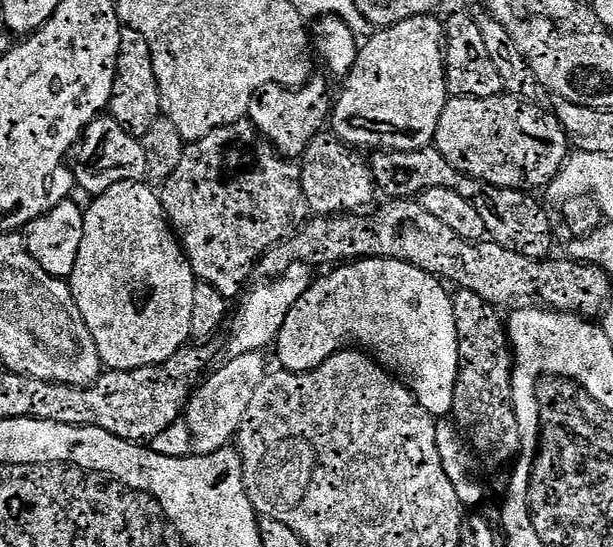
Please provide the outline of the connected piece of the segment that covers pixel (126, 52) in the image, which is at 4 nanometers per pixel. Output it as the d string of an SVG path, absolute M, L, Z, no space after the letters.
M125 26L121 32L119 40L119 56L117 57L117 75L113 85L113 95L107 107L108 113L119 123L133 138L141 138L151 129L151 124L155 124L157 118L162 117L161 93L159 84L155 80L155 68L153 67L153 57L151 56L151 44L147 44L147 36L143 32L135 32L135 28Z

